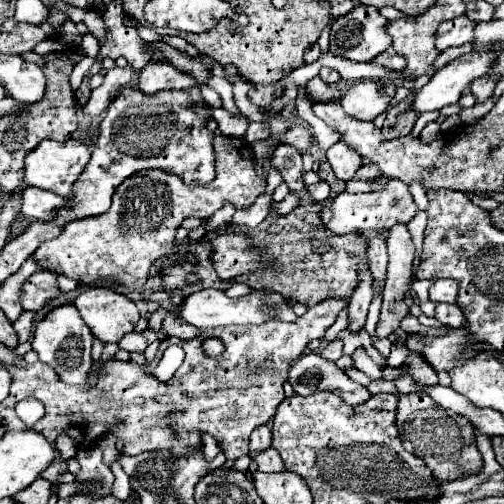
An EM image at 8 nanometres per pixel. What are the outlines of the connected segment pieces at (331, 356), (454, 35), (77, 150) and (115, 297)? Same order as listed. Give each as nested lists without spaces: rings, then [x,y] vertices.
[[[336,339],[336,341],[332,341],[332,343],[328,343],[324,349],[322,349],[322,353],[320,353],[324,359],[328,359],[328,361],[338,361],[340,357],[342,357],[342,341],[340,339]]]
[[[466,15],[444,21],[436,33],[436,43],[438,49],[444,51],[448,47],[456,47],[462,43],[472,43],[474,41],[474,25],[476,21],[470,21]]]
[[[46,139],[32,153],[28,153],[24,181],[28,185],[40,187],[40,189],[50,189],[50,191],[54,191],[54,193],[58,193],[62,197],[72,197],[74,195],[72,185],[74,185],[74,181],[78,181],[82,169],[88,165],[90,155],[92,155],[92,151],[80,139],[68,139],[64,143]]]
[[[84,287],[74,305],[92,335],[102,343],[118,343],[140,319],[134,301],[106,287]]]

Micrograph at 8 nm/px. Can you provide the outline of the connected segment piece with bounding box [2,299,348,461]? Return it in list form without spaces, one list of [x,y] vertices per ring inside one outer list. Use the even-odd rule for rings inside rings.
[[[326,299],[314,307],[308,309],[308,313],[304,317],[300,317],[296,323],[286,323],[280,319],[272,319],[264,325],[232,325],[232,327],[218,327],[218,329],[210,329],[204,331],[200,337],[190,339],[190,341],[178,341],[178,337],[168,337],[166,341],[160,343],[160,349],[154,357],[154,361],[148,365],[148,369],[152,371],[158,361],[162,359],[162,353],[166,351],[166,347],[180,343],[180,347],[186,353],[184,363],[180,365],[180,369],[172,375],[172,379],[158,381],[152,373],[144,373],[142,365],[134,365],[132,361],[108,361],[100,367],[98,371],[98,385],[92,389],[86,387],[70,387],[64,385],[56,373],[36,361],[32,365],[26,367],[10,367],[12,373],[12,387],[10,387],[10,395],[6,397],[6,429],[24,429],[24,423],[20,423],[20,419],[14,413],[14,405],[18,401],[22,401],[24,397],[36,397],[44,407],[46,413],[44,417],[36,423],[36,431],[42,433],[50,443],[56,441],[58,435],[66,433],[70,435],[76,445],[86,447],[92,443],[96,443],[104,433],[116,433],[118,439],[124,439],[124,455],[140,455],[144,451],[154,451],[154,449],[170,449],[176,455],[184,455],[190,449],[196,449],[200,445],[200,431],[210,433],[216,441],[222,443],[222,449],[226,453],[226,457],[230,461],[248,455],[248,441],[250,441],[250,433],[254,429],[258,429],[260,425],[268,423],[274,413],[276,407],[284,401],[284,389],[282,383],[288,377],[288,369],[290,365],[304,353],[306,345],[312,339],[322,339],[324,333],[328,331],[328,327],[334,325],[338,313],[342,309],[348,307],[348,301],[342,299]],[[208,337],[216,337],[224,343],[224,353],[220,357],[208,357],[204,355],[204,339]]]

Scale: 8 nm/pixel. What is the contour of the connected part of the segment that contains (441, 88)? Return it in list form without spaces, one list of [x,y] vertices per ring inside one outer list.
[[[470,51],[458,59],[454,59],[452,63],[448,63],[446,67],[438,69],[430,83],[424,85],[414,99],[414,111],[418,113],[426,113],[426,111],[438,111],[446,105],[456,103],[464,89],[478,77],[484,77],[486,73],[490,73],[494,61],[498,57],[498,51],[486,51],[486,53],[478,53],[478,51]]]

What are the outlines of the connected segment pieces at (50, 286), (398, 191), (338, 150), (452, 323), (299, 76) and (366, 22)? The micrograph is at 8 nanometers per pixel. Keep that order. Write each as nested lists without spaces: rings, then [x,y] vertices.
[[[34,273],[30,281],[24,283],[24,293],[22,293],[22,307],[26,311],[40,311],[50,299],[60,295],[58,279],[54,273]]]
[[[392,179],[386,189],[376,193],[340,193],[336,199],[326,199],[322,203],[322,225],[328,227],[336,235],[352,233],[352,231],[366,231],[366,229],[392,229],[396,223],[408,223],[418,213],[418,207],[412,199],[412,193],[404,181]]]
[[[338,141],[336,145],[332,145],[326,151],[326,159],[330,161],[336,177],[344,181],[350,181],[350,177],[354,177],[354,173],[362,165],[362,157],[354,149],[350,149],[344,141]]]
[[[438,303],[434,317],[442,325],[448,325],[448,327],[462,327],[462,321],[466,319],[464,313],[460,311],[460,307],[458,305],[450,305],[450,303]]]
[[[318,59],[316,63],[310,63],[310,65],[304,65],[304,67],[298,67],[296,71],[292,71],[292,73],[288,75],[288,79],[286,79],[286,85],[292,83],[292,81],[296,81],[300,87],[306,87],[306,83],[308,83],[312,77],[316,77],[318,71],[320,71],[320,59]]]
[[[358,5],[352,13],[332,23],[328,51],[350,61],[372,61],[392,45],[390,35],[386,35],[386,23],[378,9]]]

